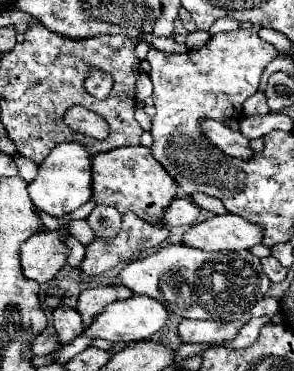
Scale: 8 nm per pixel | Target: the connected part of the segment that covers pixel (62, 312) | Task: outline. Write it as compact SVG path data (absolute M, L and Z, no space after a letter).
M59 305L53 313L53 325L57 331L57 337L63 345L71 343L77 335L85 331L85 325L81 321L81 315L75 309L69 309L65 305Z

